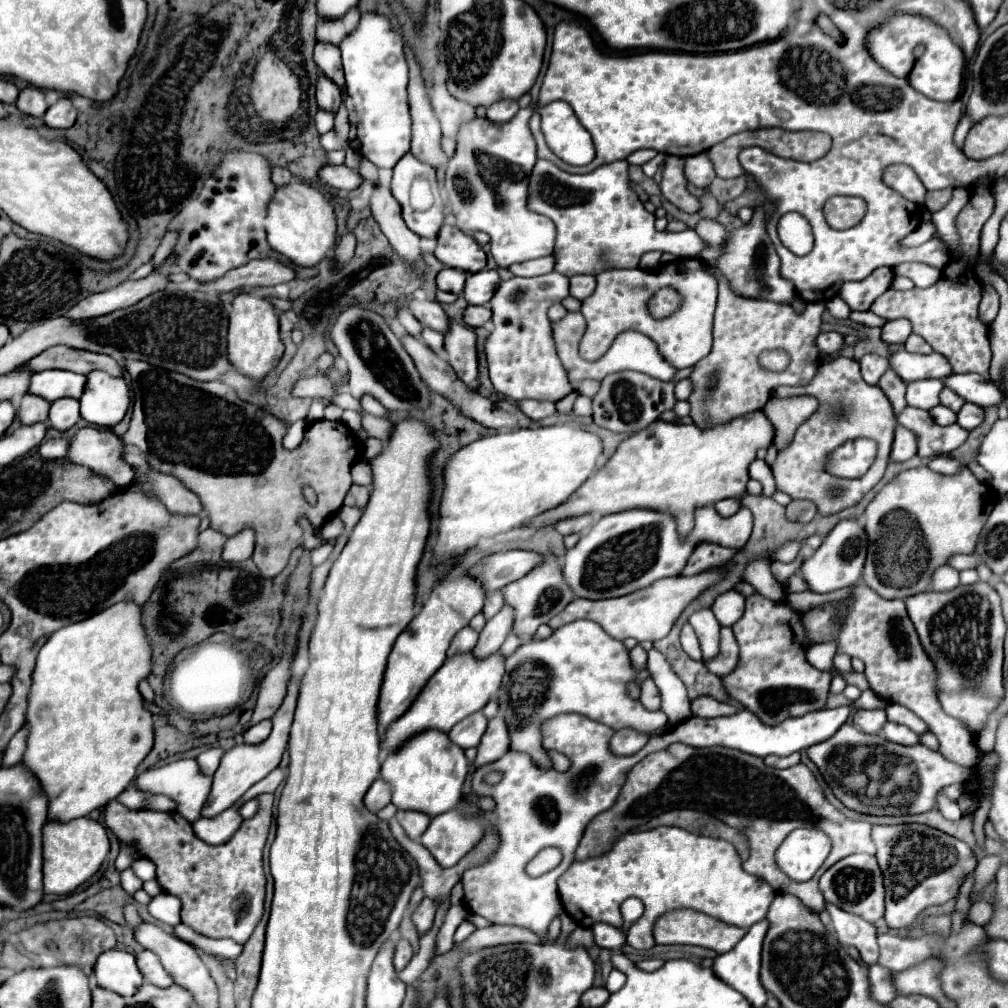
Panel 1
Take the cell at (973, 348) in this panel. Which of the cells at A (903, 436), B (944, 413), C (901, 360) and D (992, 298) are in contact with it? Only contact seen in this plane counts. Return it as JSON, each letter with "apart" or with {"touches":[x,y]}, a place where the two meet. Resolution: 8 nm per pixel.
{"A":"apart","B":"apart","C":{"touches":[947,360]},"D":{"touches":[978,308]}}

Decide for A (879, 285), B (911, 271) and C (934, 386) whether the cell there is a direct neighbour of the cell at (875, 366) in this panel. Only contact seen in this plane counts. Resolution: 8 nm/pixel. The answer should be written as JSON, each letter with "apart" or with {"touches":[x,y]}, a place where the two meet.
{"A":"apart","B":"apart","C":"apart"}

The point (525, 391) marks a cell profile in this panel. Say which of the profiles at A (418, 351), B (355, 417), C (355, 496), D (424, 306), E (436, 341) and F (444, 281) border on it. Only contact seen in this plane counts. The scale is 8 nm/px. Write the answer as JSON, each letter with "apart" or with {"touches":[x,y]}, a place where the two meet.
{"A":{"touches":[508,399]},"B":"apart","C":"apart","D":"apart","E":"apart","F":"apart"}

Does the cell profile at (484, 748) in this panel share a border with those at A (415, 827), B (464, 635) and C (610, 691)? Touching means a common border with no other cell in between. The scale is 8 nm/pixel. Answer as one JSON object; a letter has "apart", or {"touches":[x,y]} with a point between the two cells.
{"A":"apart","B":"apart","C":{"touches":[507,727]}}

